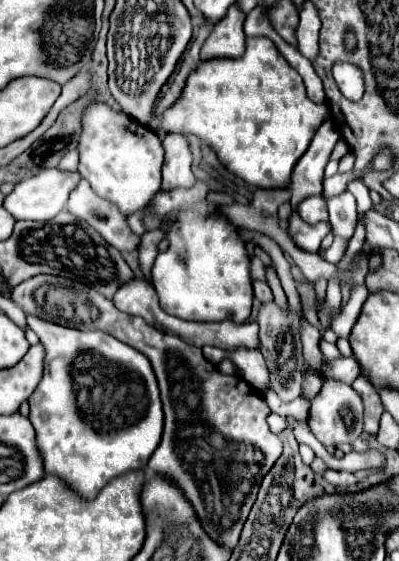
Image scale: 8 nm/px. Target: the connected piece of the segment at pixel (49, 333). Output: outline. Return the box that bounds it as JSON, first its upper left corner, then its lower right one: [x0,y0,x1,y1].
[26,316,164,500]

